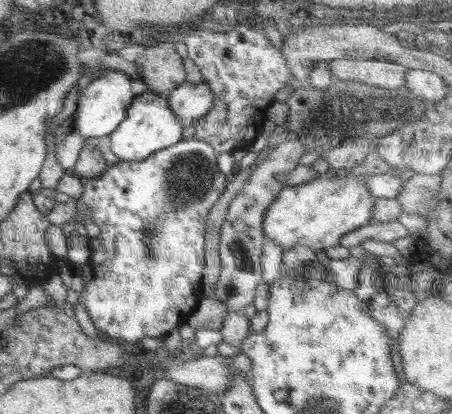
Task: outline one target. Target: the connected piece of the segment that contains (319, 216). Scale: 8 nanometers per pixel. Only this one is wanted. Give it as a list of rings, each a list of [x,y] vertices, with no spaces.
[[[328,172],[319,173],[319,177],[308,184],[298,186],[286,185],[266,209],[262,230],[265,238],[273,240],[283,248],[284,251],[304,244],[315,250],[325,250],[332,246],[338,246],[340,239],[355,228],[364,226],[372,218],[373,206],[376,196],[372,196],[365,185],[368,177],[356,177],[350,174],[335,174]]]

